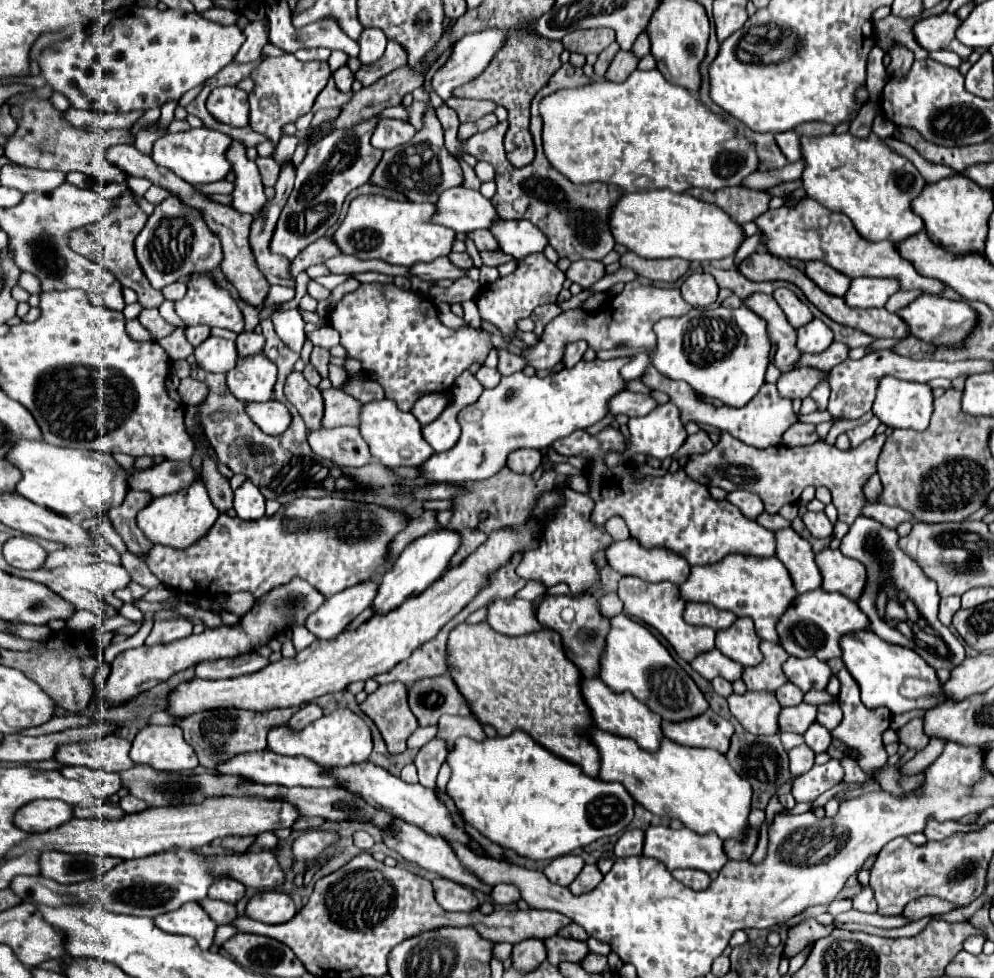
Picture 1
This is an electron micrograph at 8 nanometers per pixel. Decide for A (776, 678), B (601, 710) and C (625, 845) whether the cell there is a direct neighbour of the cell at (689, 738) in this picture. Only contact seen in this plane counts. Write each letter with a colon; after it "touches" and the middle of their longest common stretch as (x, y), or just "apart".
A: apart
B: touches (663, 730)
C: apart

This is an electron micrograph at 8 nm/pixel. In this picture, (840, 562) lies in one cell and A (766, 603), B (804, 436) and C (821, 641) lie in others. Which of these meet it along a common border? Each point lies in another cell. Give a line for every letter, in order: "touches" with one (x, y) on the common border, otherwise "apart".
A: apart
B: apart
C: touches (841, 594)

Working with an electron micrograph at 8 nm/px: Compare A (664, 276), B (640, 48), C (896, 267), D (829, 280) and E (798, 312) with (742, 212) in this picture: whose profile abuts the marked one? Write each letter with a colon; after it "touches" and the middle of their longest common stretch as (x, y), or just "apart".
A: apart
B: apart
C: touches (761, 215)
D: apart
E: apart

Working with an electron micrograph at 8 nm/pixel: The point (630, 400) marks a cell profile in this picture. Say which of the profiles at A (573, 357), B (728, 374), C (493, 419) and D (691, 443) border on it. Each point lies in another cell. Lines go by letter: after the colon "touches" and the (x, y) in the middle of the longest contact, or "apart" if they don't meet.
A: apart
B: apart
C: touches (611, 398)
D: apart

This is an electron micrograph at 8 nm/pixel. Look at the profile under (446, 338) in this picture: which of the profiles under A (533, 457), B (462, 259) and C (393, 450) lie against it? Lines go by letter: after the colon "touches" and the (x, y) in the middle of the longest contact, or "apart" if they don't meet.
A: apart
B: apart
C: touches (397, 405)

